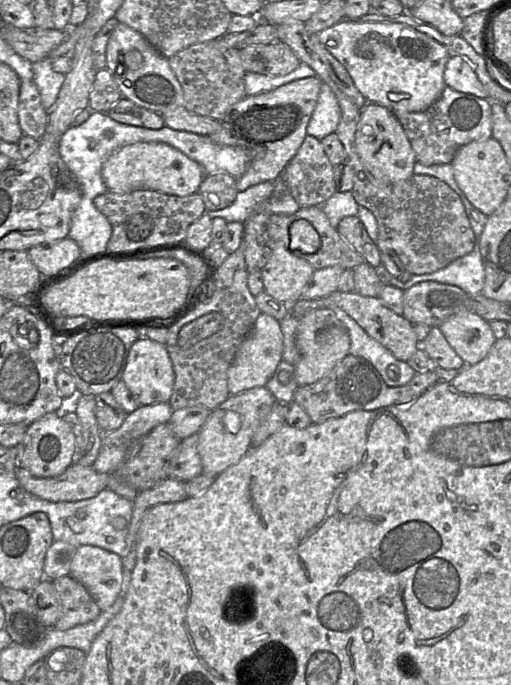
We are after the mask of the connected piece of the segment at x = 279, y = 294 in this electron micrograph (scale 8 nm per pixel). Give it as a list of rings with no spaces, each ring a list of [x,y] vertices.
[[[274,243],[268,247],[272,253],[261,269],[263,291],[280,302],[293,304],[301,299],[303,289],[315,269],[286,249],[283,243]]]

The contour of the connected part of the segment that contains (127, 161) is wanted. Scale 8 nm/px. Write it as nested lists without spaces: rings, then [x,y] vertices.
[[[137,142],[115,150],[103,163],[102,177],[108,190],[117,194],[153,190],[184,197],[198,192],[205,174],[197,162],[168,144]]]

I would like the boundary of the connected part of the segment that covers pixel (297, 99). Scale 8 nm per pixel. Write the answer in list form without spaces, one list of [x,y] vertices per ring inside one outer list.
[[[312,76],[312,77],[306,77],[306,78],[291,81],[289,83],[286,83],[284,85],[277,87],[274,90],[264,92],[264,93],[261,93],[258,95],[245,96],[239,102],[232,105],[226,111],[226,113],[224,114],[224,116],[222,117],[221,120],[218,120],[217,130],[215,130],[210,135],[203,135],[203,136],[209,136],[213,142],[215,142],[219,145],[238,146],[238,147],[245,149],[248,152],[248,154],[249,154],[248,167],[247,167],[245,173],[240,178],[236,179],[238,192],[244,191],[251,186],[258,185],[263,182],[275,182],[276,180],[278,180],[281,177],[281,174],[283,173],[286,165],[294,157],[297,150],[300,148],[301,144],[303,143],[304,138],[307,136],[306,128],[307,128],[308,122],[310,120],[310,117],[315,109],[321,85],[322,85],[321,79],[318,76]]]

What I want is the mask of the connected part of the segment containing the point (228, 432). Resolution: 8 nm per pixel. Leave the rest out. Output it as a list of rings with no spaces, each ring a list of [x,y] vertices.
[[[260,386],[230,395],[217,408],[211,410],[198,432],[197,450],[202,463],[201,474],[216,478],[229,466],[236,464],[251,448],[256,428],[275,402],[271,392],[265,386]]]

